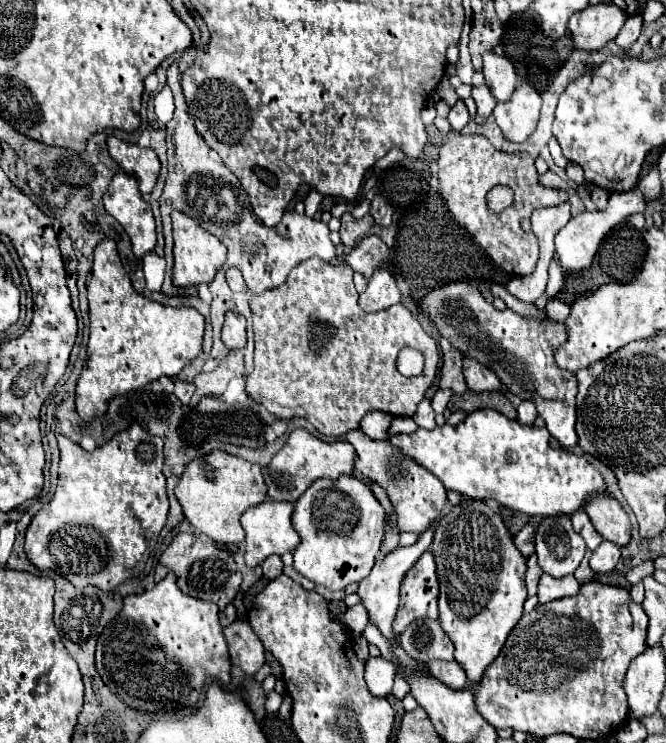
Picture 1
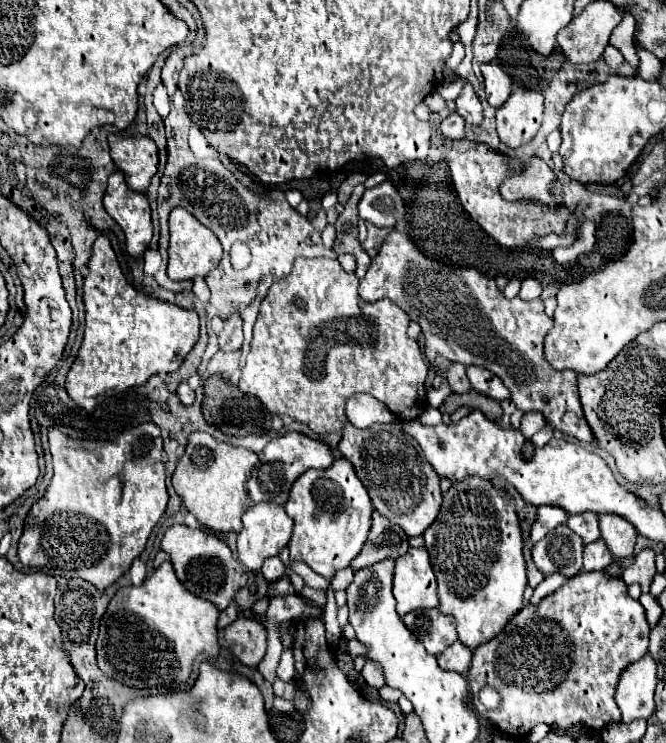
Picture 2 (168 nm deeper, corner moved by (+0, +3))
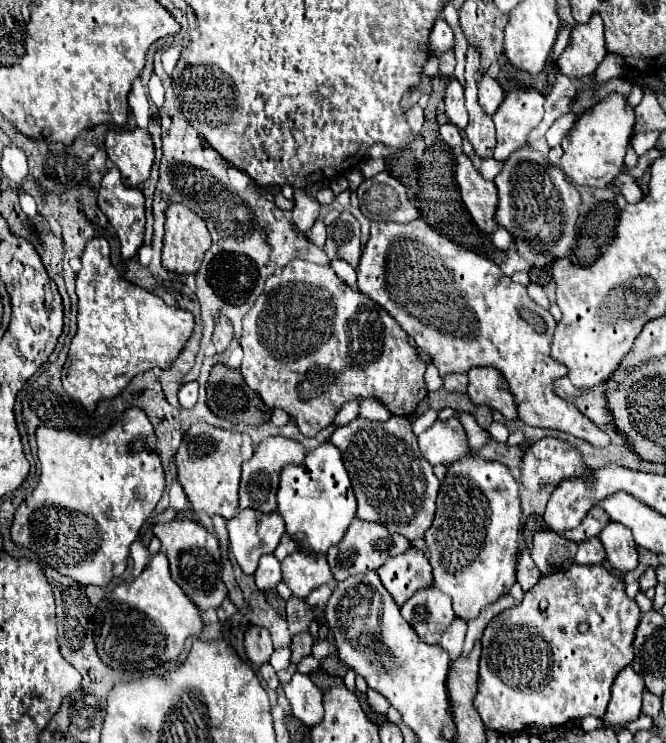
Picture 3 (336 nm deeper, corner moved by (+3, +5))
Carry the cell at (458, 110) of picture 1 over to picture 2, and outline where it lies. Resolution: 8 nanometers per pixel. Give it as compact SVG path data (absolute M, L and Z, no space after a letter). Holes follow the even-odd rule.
M450 113L446 119L442 119L440 131L444 133L444 137L448 137L452 141L458 141L458 139L464 137L464 119L458 117L456 113Z

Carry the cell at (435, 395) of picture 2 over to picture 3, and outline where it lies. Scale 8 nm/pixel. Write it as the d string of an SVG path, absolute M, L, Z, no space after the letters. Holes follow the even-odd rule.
M423 217L407 224L373 223L371 237L363 247L363 255L357 267L357 289L397 319L397 323L415 339L415 345L431 357L441 377L451 373L467 373L471 367L495 367L507 379L515 397L517 415L523 423L557 429L595 447L609 445L611 437L607 433L599 431L593 421L575 409L575 405L563 401L553 391L553 383L567 375L567 367L551 361L549 357L549 345L557 325L555 319L547 309L539 307L527 295L523 285L511 281L511 277L507 277L491 259L461 249L449 237L433 231Z

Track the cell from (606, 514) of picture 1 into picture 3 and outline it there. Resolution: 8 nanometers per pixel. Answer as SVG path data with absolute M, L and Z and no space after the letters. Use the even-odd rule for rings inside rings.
M609 521L599 535L605 551L607 561L621 573L627 573L637 567L637 545L633 541L631 531L625 525Z

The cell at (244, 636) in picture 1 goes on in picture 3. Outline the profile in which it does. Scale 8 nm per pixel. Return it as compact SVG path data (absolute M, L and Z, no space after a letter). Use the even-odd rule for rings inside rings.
M249 625L249 629L245 631L243 647L245 647L245 655L251 661L251 665L257 665L257 667L267 663L273 653L269 631L265 627L257 627L257 625Z

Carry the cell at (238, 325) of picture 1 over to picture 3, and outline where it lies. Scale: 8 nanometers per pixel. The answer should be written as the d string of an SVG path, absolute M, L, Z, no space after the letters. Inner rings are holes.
M221 317L213 331L213 345L215 345L217 353L223 353L231 341L233 341L233 325L227 317Z

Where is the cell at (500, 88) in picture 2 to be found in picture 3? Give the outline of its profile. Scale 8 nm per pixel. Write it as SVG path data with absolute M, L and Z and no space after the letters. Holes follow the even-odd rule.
M483 75L479 79L479 105L483 107L483 111L493 115L497 111L497 107L501 105L501 101L503 101L501 85L493 77Z

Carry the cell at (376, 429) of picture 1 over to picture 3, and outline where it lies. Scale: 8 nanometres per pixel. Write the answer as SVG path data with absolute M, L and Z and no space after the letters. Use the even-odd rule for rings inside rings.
M355 397L355 399L351 399L351 401L347 401L341 409L339 409L339 413L337 413L337 417L335 417L335 425L339 427L339 425L347 425L347 423L351 423L353 419L357 419L359 417L359 405L361 405L361 397Z

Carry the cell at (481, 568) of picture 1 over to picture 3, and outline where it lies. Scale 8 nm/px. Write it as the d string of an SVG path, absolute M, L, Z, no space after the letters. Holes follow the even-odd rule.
M463 457L463 461L449 465L447 477L441 481L437 513L423 539L427 543L429 563L433 567L433 585L453 597L453 611L463 621L475 619L483 607L507 595L517 583L515 567L521 531L521 501L517 491L519 485L505 465L483 461L479 457Z

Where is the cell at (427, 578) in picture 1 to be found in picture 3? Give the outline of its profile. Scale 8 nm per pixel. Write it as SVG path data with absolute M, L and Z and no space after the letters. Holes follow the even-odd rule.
M413 547L407 549L403 555L385 561L385 565L377 569L377 573L399 607L407 601L407 597L415 595L419 589L427 589L433 585L433 573L427 557L423 555L423 551Z

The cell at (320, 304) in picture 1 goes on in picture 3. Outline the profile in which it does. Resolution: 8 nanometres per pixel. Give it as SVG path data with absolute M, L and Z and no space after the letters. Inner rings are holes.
M293 259L281 273L271 275L265 283L265 291L243 319L241 347L245 353L241 363L245 383L261 395L267 407L289 413L305 437L315 437L321 429L331 425L339 407L351 397L373 397L393 415L403 417L413 415L417 405L427 397L423 381L427 365L407 343L407 333L381 305L341 281L331 265Z

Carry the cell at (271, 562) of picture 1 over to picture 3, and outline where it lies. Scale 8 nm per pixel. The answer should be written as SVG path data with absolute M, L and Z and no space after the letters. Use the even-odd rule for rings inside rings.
M263 555L259 559L259 567L255 571L255 583L257 589L269 591L275 589L275 585L283 581L283 571L281 571L281 561L277 561L275 555Z

